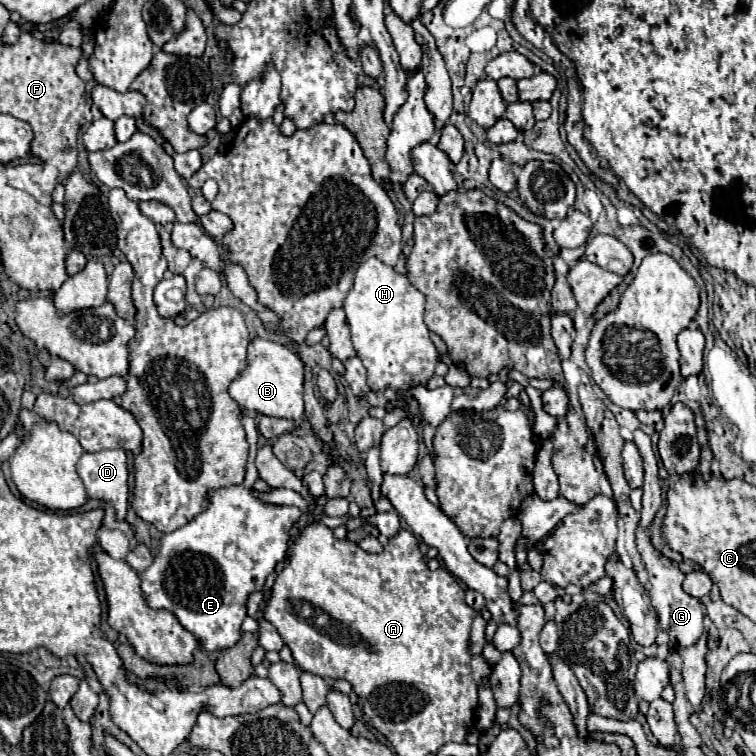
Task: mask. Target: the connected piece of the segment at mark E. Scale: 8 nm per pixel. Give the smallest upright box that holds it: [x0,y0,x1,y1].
[140,414,302,651]

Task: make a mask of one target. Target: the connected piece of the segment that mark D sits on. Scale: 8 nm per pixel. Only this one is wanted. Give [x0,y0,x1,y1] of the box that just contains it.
[78,449,128,519]

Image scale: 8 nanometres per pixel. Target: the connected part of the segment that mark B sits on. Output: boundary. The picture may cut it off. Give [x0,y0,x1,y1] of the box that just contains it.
[230,339,304,419]

